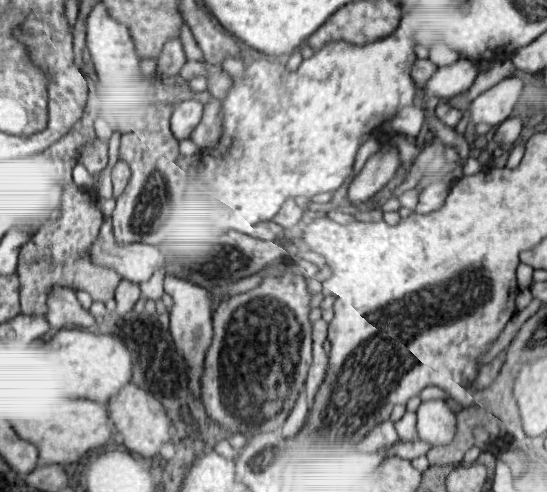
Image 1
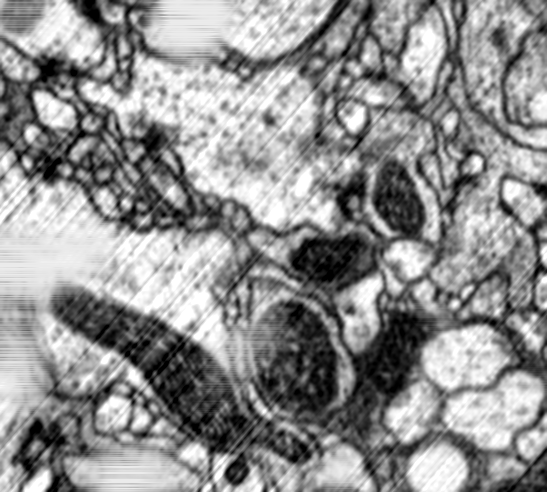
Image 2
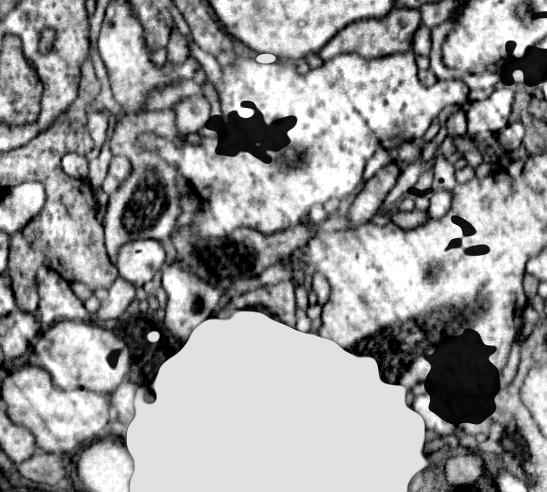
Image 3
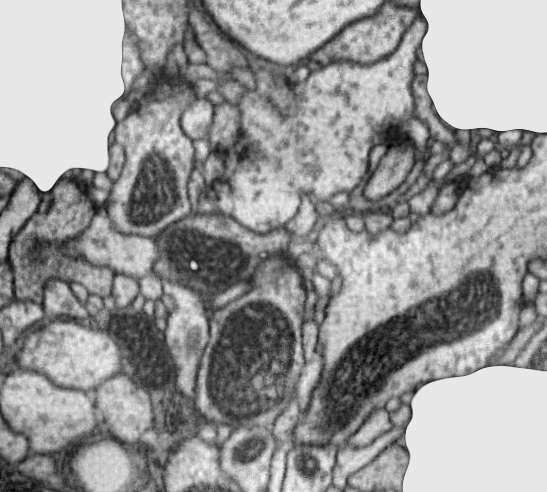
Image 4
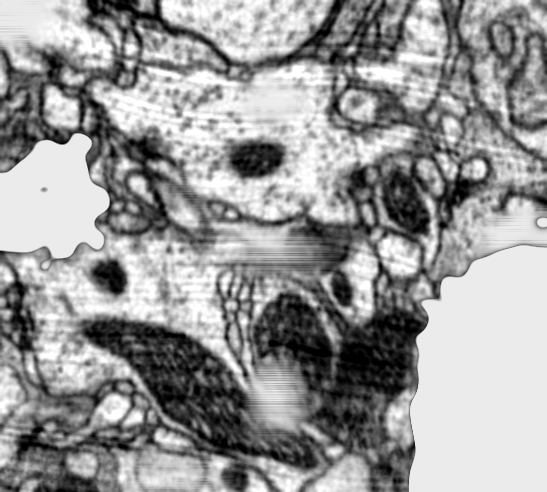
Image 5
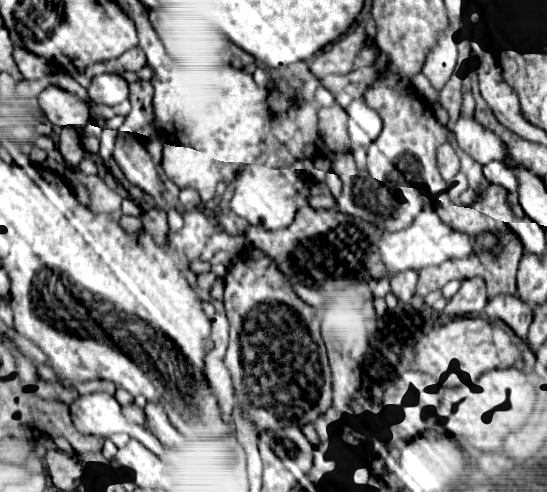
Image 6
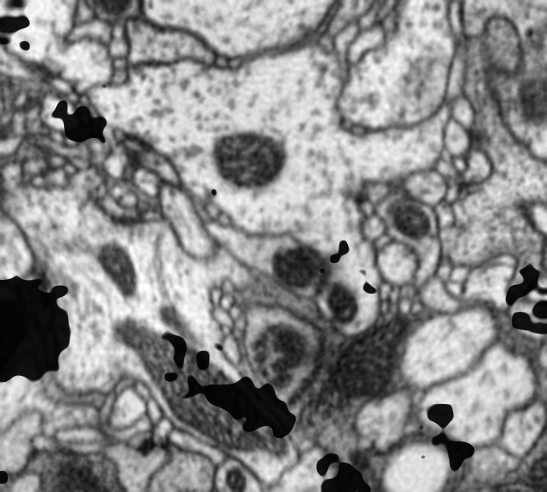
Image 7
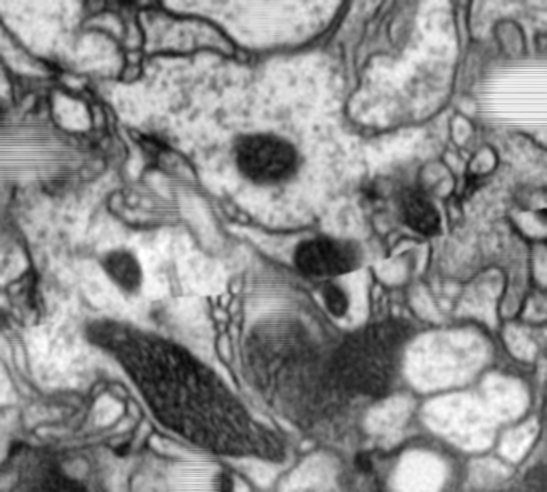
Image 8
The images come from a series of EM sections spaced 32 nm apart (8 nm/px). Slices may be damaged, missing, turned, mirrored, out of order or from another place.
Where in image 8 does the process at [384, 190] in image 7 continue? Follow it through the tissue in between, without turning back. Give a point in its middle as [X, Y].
[383, 187]

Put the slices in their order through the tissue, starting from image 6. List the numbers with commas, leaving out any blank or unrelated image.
6, 4, 1, 2, 3, 5, 8, 7

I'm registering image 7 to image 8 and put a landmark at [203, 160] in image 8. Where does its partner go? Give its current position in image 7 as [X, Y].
[184, 159]

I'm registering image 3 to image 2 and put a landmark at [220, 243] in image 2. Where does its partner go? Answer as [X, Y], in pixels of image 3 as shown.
[326, 243]

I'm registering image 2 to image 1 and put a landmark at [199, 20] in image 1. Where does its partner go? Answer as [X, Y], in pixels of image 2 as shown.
[346, 21]

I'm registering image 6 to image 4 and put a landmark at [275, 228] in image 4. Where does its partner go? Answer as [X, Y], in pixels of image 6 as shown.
[255, 226]

